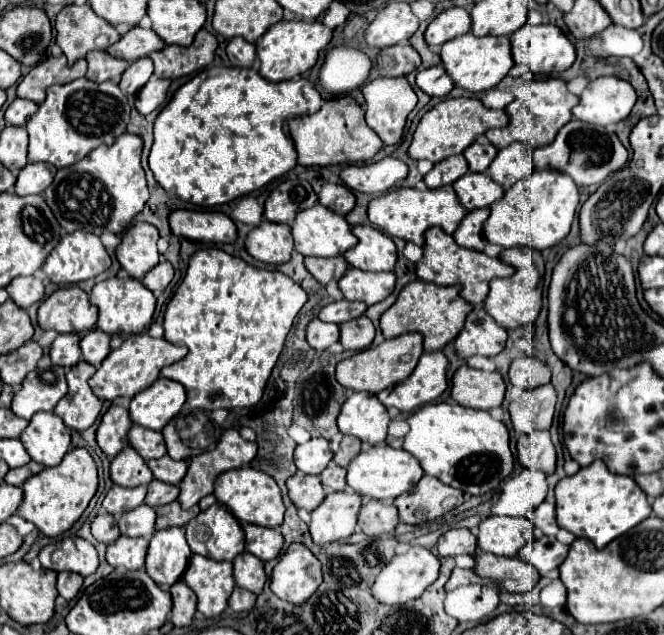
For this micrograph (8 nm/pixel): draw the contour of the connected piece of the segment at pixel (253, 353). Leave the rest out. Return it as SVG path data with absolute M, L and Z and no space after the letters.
M200 249L190 257L186 275L164 311L164 339L174 345L186 345L190 351L178 363L160 371L162 377L184 385L190 407L200 409L234 409L252 407L260 401L266 381L284 347L284 339L294 323L294 317L306 303L306 291L290 277L278 271L256 269L238 257L220 249Z

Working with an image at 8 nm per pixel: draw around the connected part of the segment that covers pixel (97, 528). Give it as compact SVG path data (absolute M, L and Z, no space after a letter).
M100 513L92 519L92 535L102 543L114 543L114 539L120 537L120 529L116 525L116 519L110 513Z

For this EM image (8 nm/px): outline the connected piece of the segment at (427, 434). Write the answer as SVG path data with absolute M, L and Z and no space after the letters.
M428 403L408 417L410 431L404 449L418 459L426 475L456 487L468 495L484 495L496 489L512 473L508 429L492 419L488 411L462 407L458 403Z

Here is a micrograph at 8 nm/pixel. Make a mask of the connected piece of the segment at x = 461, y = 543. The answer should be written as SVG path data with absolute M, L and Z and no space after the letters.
M450 529L438 541L438 555L456 557L456 555L474 555L476 537L468 529Z

